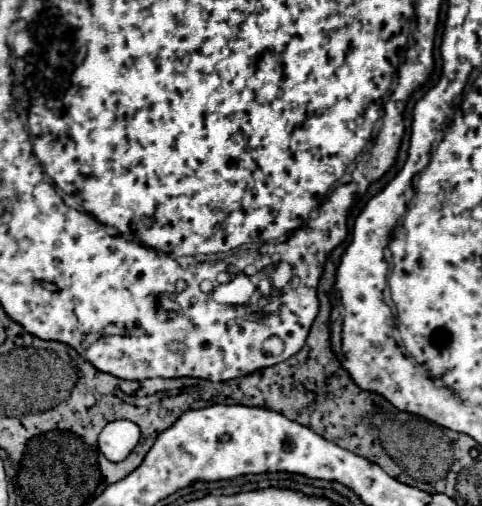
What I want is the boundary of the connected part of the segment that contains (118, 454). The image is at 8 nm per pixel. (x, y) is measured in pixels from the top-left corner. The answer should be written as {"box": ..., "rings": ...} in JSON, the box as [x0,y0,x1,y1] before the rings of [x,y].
{"box":[98,421,140,461],"rings":[[[112,421],[108,423],[100,437],[98,437],[98,447],[102,455],[108,461],[124,461],[130,451],[138,445],[140,441],[140,429],[132,421]]]}

